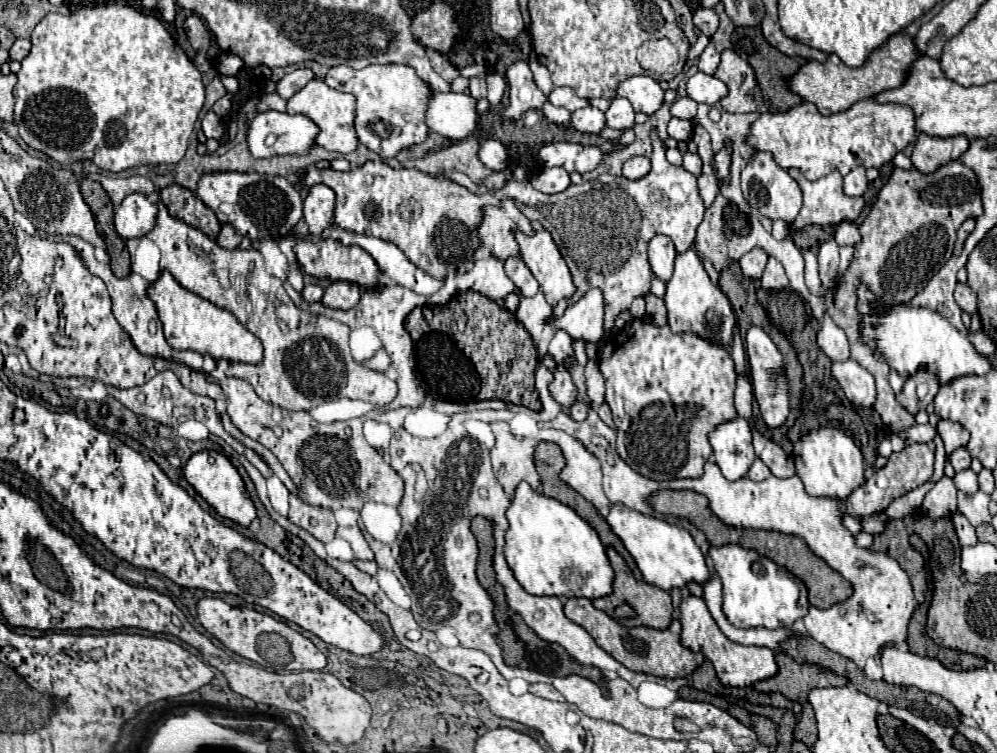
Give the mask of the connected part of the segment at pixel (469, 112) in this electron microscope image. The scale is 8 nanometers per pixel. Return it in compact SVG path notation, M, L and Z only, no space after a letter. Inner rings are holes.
M433 92L425 114L429 128L449 140L467 140L477 130L477 100L469 94Z

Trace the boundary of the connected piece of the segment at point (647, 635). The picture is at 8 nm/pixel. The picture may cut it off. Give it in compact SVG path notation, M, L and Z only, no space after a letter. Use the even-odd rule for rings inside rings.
M569 598L565 602L565 616L575 624L583 626L605 652L609 652L615 660L619 660L623 666L635 672L645 672L661 678L681 678L681 676L691 676L705 660L701 652L691 652L689 648L681 646L679 620L673 620L667 630L655 630L647 626L627 628L627 626L621 626L611 616L607 616L605 612L597 610L589 598Z

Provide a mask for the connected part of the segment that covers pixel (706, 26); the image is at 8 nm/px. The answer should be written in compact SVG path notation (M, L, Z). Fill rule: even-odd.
M697 8L693 12L693 24L705 34L713 36L715 34L715 12L709 8Z

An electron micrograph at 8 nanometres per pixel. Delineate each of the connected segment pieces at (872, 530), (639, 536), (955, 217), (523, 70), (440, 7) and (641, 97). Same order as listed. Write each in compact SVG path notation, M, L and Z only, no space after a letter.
M879 512L879 514L871 514L863 520L863 530L869 534L881 534L885 530L885 522L887 522L887 514Z
M613 504L607 522L611 530L623 540L625 548L635 558L645 582L649 582L651 586L671 590L671 588L683 588L689 582L703 584L711 578L701 548L695 544L693 536L685 528L669 524L657 516L645 516L637 510L627 508L625 504Z
M959 160L939 166L931 174L923 174L917 168L895 168L887 184L881 188L873 210L859 228L861 242L855 246L855 256L847 272L841 276L837 288L833 292L827 292L827 312L833 322L845 330L851 342L851 358L875 376L877 402L873 408L881 414L883 422L893 432L913 426L915 418L897 404L895 392L889 386L889 366L885 364L885 360L877 356L875 348L859 342L859 324L863 320L863 314L857 310L857 288L859 284L865 284L875 294L875 302L871 304L871 308L909 304L909 300L917 292L921 292L933 278L933 274L951 258L957 228L961 226L961 222L967 218L977 218L977 214L981 214L977 176Z
M527 62L511 64L505 78L509 84L509 104L501 110L503 118L517 120L527 110L541 108L547 102L543 92L535 86L533 74L531 74Z
M435 2L413 18L411 30L415 38L425 46L439 52L449 52L457 36L461 34L461 26L455 18L455 12L445 2Z
M631 76L619 84L615 98L627 98L635 112L653 114L663 104L663 88L651 76Z

